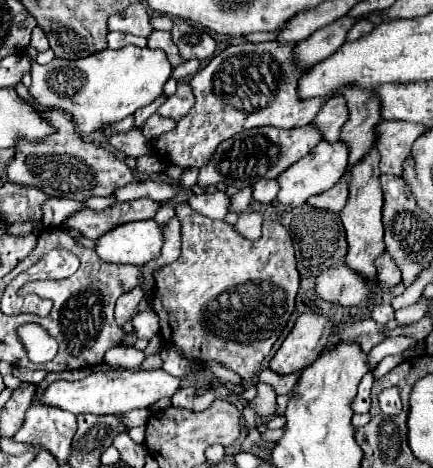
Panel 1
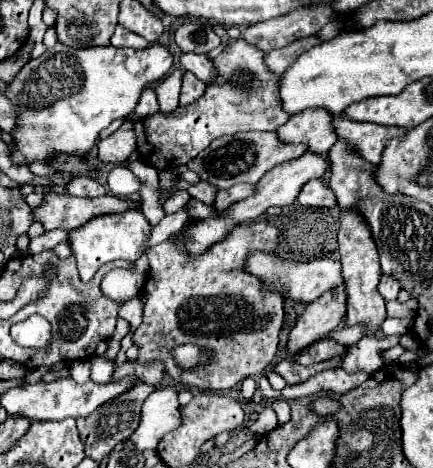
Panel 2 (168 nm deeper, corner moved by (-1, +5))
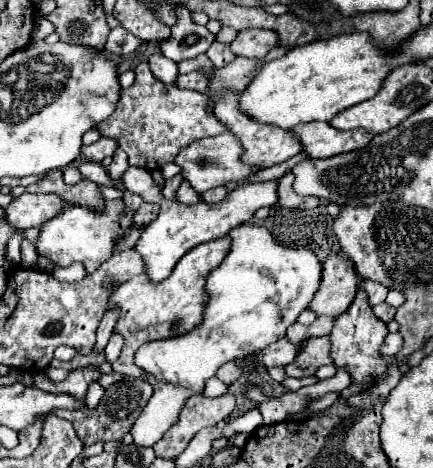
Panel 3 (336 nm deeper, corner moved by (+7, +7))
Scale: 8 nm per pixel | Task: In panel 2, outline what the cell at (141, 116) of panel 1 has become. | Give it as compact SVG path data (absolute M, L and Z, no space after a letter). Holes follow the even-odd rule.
M134 120L124 122L112 136L104 138L97 143L98 158L102 162L112 164L124 164L126 158L136 150L136 132L132 130Z

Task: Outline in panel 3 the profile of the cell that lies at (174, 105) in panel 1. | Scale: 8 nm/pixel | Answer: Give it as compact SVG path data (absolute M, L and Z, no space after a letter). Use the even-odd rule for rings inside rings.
M192 72L192 74L182 74L178 76L178 88L188 88L196 92L206 92L208 90L208 76L202 72Z

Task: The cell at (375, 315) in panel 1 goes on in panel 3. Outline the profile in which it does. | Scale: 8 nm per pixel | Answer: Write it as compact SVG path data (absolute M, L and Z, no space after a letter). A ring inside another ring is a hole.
M380 304L380 306L374 306L372 312L374 312L374 316L378 316L378 320L390 322L394 318L394 314L396 314L396 308L392 308L388 304Z

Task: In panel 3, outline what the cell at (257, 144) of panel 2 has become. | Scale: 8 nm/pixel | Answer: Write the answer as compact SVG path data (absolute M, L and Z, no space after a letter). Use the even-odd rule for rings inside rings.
M222 132L220 136L204 138L204 140L196 140L196 142L188 144L188 148L182 148L182 152L178 152L174 164L178 164L182 168L182 172L180 172L182 178L188 180L190 186L198 194L204 194L210 188L222 186L226 182L242 182L252 172L258 172L258 168L246 166L244 162L240 162L240 156L242 156L242 146L240 146L238 138L230 132Z

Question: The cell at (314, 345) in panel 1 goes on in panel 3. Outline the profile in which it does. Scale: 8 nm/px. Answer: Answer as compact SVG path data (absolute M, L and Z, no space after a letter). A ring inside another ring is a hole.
M342 252L328 256L322 264L322 282L310 310L314 310L318 316L344 314L358 292L356 286L358 274L352 260L348 260L348 256Z

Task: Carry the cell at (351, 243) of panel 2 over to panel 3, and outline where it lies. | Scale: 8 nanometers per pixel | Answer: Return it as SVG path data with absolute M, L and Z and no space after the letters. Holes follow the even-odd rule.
M358 290L352 306L336 318L336 324L330 334L330 344L332 344L330 356L334 360L334 366L346 368L350 372L352 384L360 384L366 388L366 386L372 386L374 382L378 382L388 372L388 362L384 362L382 352L380 352L380 346L382 346L388 330L386 330L386 324L380 322L372 314L372 308L364 296L366 294L362 290Z

